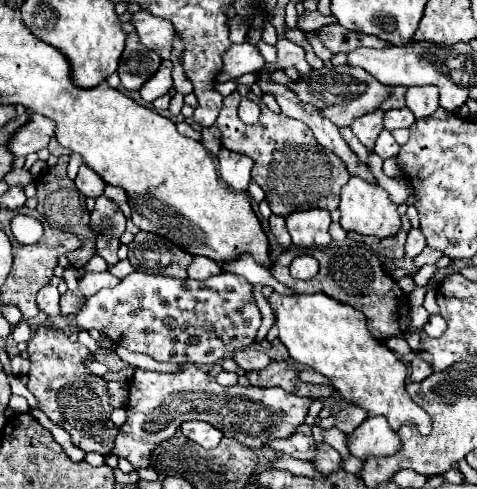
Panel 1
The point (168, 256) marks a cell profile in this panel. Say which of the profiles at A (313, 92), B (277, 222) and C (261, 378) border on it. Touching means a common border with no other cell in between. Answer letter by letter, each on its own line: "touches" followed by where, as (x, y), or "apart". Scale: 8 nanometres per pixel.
A: apart
B: apart
C: apart

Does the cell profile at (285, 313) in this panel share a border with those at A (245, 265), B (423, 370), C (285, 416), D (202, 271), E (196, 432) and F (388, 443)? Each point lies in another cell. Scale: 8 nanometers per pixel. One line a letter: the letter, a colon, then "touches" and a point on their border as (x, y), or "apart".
A: touches (285, 295)
B: touches (409, 368)
C: apart
D: apart
E: apart
F: touches (386, 420)

